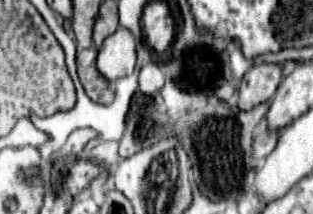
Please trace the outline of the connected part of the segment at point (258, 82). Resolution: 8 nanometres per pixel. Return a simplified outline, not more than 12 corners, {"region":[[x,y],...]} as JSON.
{"region":[[253,65],[239,87],[239,109],[269,101],[281,65]]}

